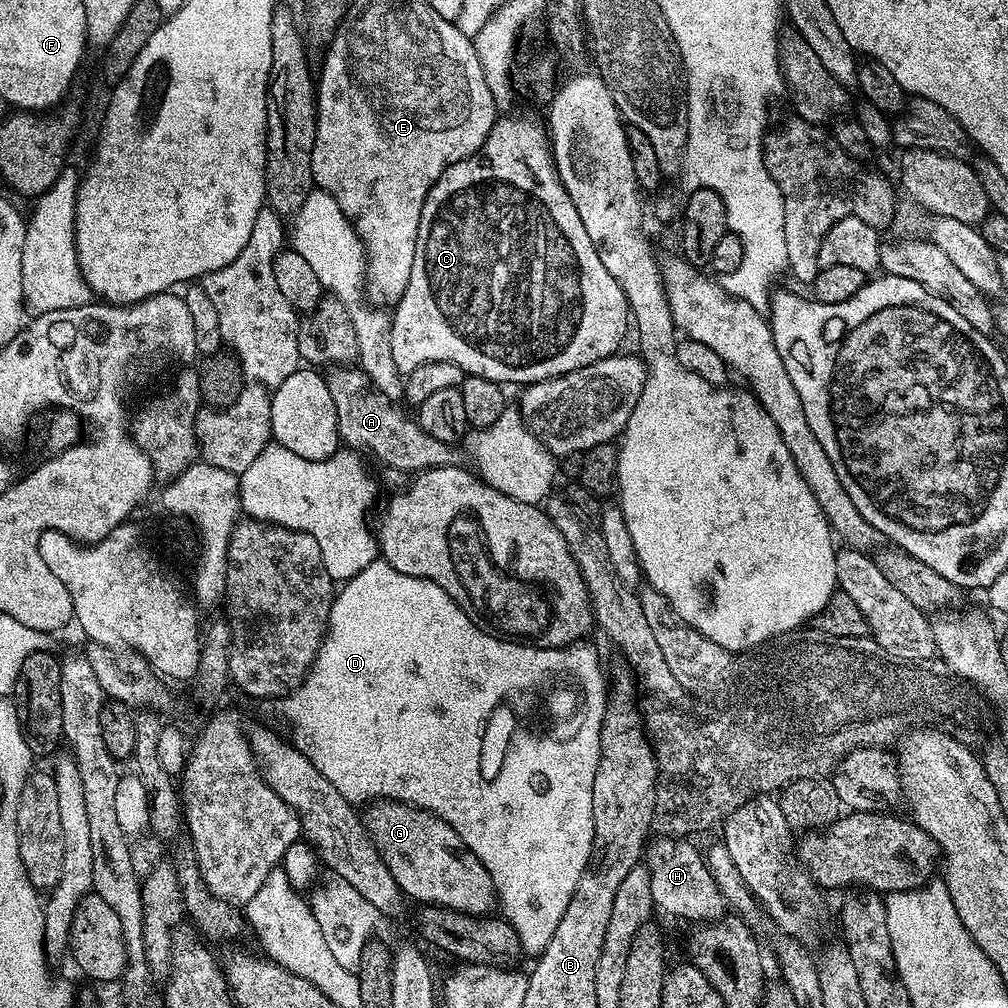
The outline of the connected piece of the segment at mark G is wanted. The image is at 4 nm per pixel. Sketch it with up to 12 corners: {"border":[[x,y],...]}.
{"border":[[402,800],[362,819],[405,897],[487,917],[496,887],[442,818]]}

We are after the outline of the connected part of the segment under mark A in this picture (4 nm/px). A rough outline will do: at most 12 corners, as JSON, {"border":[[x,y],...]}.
{"border":[[363,367],[328,396],[349,449],[405,474],[461,463],[408,420]]}

